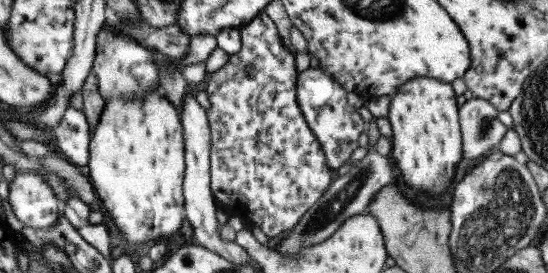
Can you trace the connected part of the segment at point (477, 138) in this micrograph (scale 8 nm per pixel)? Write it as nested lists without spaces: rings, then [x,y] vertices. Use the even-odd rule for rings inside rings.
[[[468,99],[458,109],[462,161],[476,161],[496,148],[506,127],[495,118],[497,110],[488,101]]]

